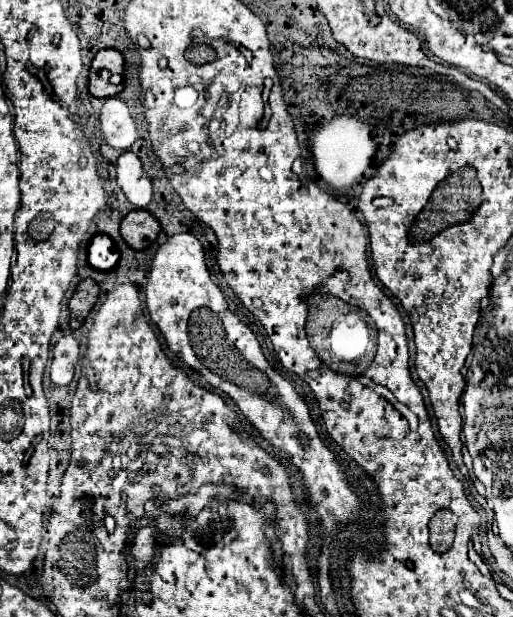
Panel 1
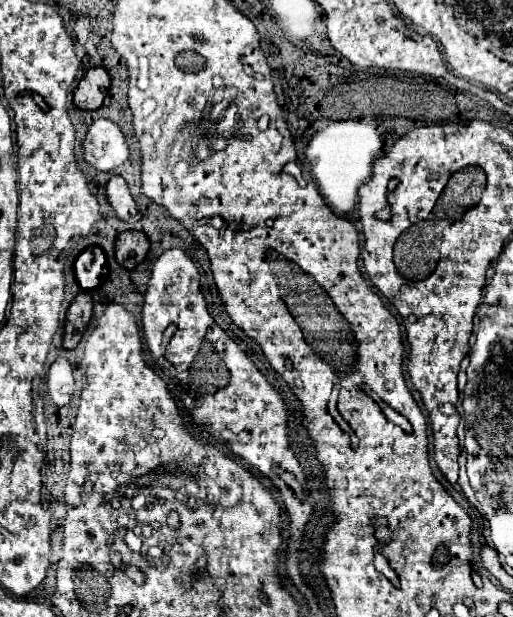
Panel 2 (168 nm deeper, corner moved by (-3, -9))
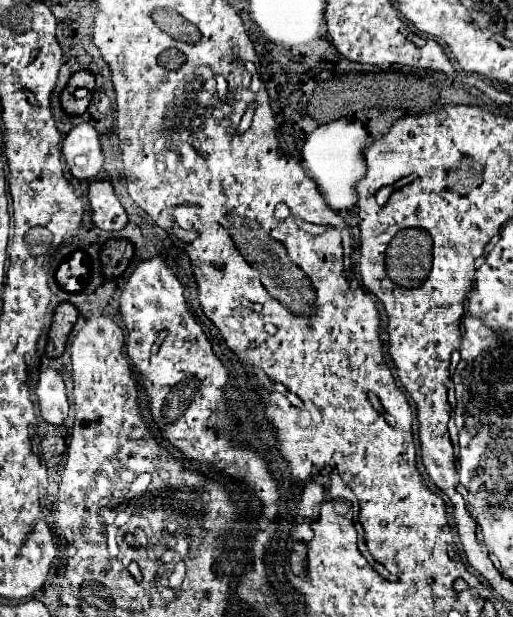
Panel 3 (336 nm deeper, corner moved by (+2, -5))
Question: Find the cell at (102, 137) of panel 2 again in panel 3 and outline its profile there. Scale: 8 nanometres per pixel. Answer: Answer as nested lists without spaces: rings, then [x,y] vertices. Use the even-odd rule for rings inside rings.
[[[89,122],[75,126],[63,140],[63,156],[73,178],[95,178],[103,166],[103,152],[97,130]]]

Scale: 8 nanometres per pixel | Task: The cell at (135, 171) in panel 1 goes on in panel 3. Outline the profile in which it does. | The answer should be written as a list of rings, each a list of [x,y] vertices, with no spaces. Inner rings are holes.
[[[99,180],[89,186],[91,220],[101,230],[121,230],[127,224],[125,208],[119,204],[111,182]]]

